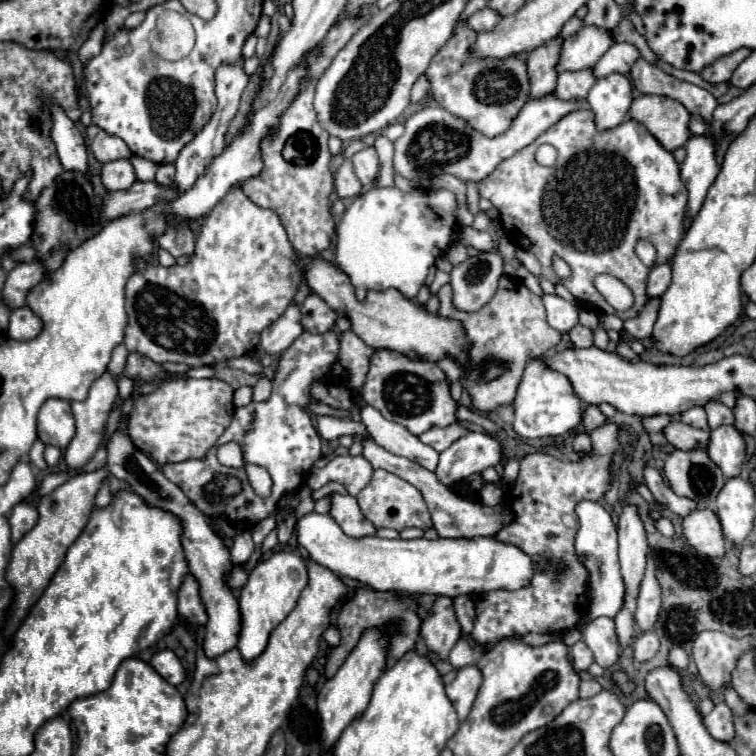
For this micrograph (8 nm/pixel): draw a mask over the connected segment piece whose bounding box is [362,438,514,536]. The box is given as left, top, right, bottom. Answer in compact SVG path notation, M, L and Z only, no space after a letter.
M370 438L362 440L362 444L364 444L362 456L366 456L366 460L370 460L370 464L374 468L384 468L384 470L400 476L402 480L410 482L412 486L416 486L422 492L422 496L428 504L428 510L432 514L432 526L436 528L438 536L496 536L504 526L508 526L514 520L514 514L506 504L484 506L480 500L462 498L460 494L450 490L446 484L442 484L434 472L430 472L426 468L418 468L418 464L414 464L402 456L386 452L382 446L374 444L374 440L370 440Z

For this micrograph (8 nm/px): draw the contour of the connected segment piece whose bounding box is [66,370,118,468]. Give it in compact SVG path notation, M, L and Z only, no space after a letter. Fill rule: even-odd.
M106 370L90 388L90 394L86 400L82 402L72 402L72 414L74 414L74 420L76 420L76 434L72 438L72 442L68 444L66 448L66 464L68 468L82 468L92 456L94 452L98 450L102 438L104 438L104 424L112 412L112 406L118 398L118 384L116 380L112 378L112 374Z

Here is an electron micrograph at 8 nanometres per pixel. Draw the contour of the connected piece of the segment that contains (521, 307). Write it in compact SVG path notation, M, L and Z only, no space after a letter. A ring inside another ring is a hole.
M502 276L494 298L476 312L462 312L462 310L454 308L450 284L444 284L440 288L438 298L440 298L438 314L446 316L446 318L460 320L466 328L468 340L472 342L470 352L468 352L470 370L464 372L464 378L470 386L470 396L472 396L474 408L480 412L492 412L502 404L514 402L516 388L520 384L520 378L522 378L526 364L530 360L534 360L536 356L548 354L562 340L562 334L558 338L558 330L554 330L552 326L546 324L546 312L542 308L540 298L536 294L532 294L520 280L514 280L510 276ZM488 358L494 358L494 360L508 364L508 370L498 380L492 380L492 382L482 380L482 370L480 370L482 362Z

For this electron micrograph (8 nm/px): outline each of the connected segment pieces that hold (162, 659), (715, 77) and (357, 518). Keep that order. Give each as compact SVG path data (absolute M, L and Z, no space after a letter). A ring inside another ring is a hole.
M160 650L152 656L150 664L154 664L156 672L170 684L178 686L184 678L186 678L186 672L178 660L178 656L172 652L172 650Z
M740 48L740 50L734 50L730 52L728 56L722 56L722 60L716 60L712 62L710 66L706 66L700 76L710 82L710 84L720 84L720 82L728 82L732 72L736 70L736 66L750 54L752 50L750 48Z
M332 494L332 510L330 516L338 522L346 536L362 538L362 536L376 536L376 528L370 520L364 518L358 502L350 494Z

